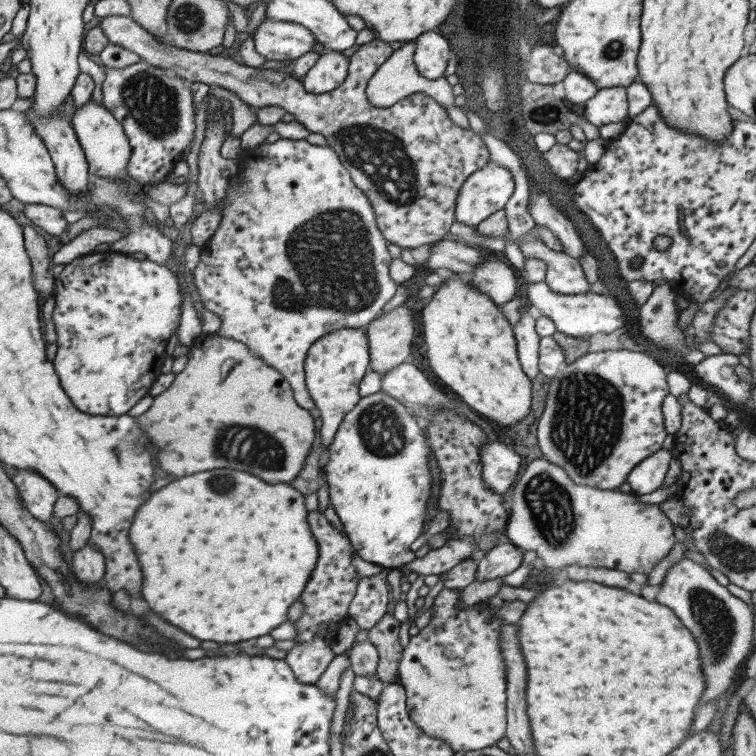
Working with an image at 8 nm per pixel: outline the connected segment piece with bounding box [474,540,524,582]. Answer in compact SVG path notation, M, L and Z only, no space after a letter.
M504 540L493 546L479 564L474 580L491 580L492 578L505 577L519 567L523 553L519 548Z

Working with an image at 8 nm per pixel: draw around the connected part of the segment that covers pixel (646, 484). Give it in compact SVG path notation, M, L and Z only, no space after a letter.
M660 448L636 464L626 475L626 482L630 486L631 493L638 496L649 494L660 488L671 457L674 457L674 452Z

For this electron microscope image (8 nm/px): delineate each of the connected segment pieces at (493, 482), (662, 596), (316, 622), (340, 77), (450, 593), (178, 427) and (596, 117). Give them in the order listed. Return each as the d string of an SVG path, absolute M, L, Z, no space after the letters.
M486 440L480 448L481 478L486 487L497 494L504 493L519 472L520 457L512 448L498 441Z
M684 556L665 573L661 582L655 602L673 610L679 622L689 632L693 632L693 638L697 640L701 672L705 680L705 690L699 704L717 701L728 693L733 675L748 657L747 651L752 648L753 614L745 602L727 591L728 586L719 585L703 566Z
M317 510L309 511L307 524L309 524L309 530L313 532L313 538L317 540L319 556L317 556L313 574L301 594L301 616L291 622L297 630L297 635L293 640L300 643L287 650L283 660L288 664L295 680L300 681L301 684L314 684L334 657L329 646L341 622L349 619L349 604L355 596L359 577L351 565L353 547L344 531L341 534L331 527L329 521Z
M322 51L319 58L299 82L309 94L325 94L344 84L348 72L348 58L335 51Z
M444 588L441 589L431 605L432 617L431 620L420 628L418 633L409 637L407 645L402 648L400 660L397 668L397 677L399 683L405 691L405 708L408 711L408 717L414 722L427 736L440 738L447 743L449 748L454 752L461 750L479 750L480 748L490 747L495 745L495 742L503 738L505 734L505 666L501 660L500 644L498 643L498 632L501 625L506 623L501 618L494 619L490 623L486 623L490 614L483 611L483 604L463 604L459 601L459 588Z
M214 334L189 347L183 370L174 374L169 386L153 397L149 408L136 417L136 425L149 440L155 440L157 468L167 474L187 476L213 468L229 468L249 472L267 484L293 480L315 438L313 417L297 406L285 377L268 367L245 344Z
M613 87L598 89L583 106L584 113L579 117L599 129L604 125L623 122L626 118L627 96L624 88Z

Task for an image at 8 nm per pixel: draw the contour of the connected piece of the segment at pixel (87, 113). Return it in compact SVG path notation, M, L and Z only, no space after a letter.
M89 100L82 107L75 109L73 116L69 118L69 123L71 123L73 131L75 131L75 136L88 164L88 174L113 179L114 183L121 183L121 188L123 188L123 192L125 192L123 196L132 197L135 202L139 200L151 218L166 223L169 220L169 207L155 203L155 201L147 195L147 185L136 182L136 180L133 180L128 175L126 164L128 163L130 155L129 143L123 133L123 129L121 129L121 126L117 123L117 120L111 117L111 113L105 110L105 107L93 102L93 100Z

